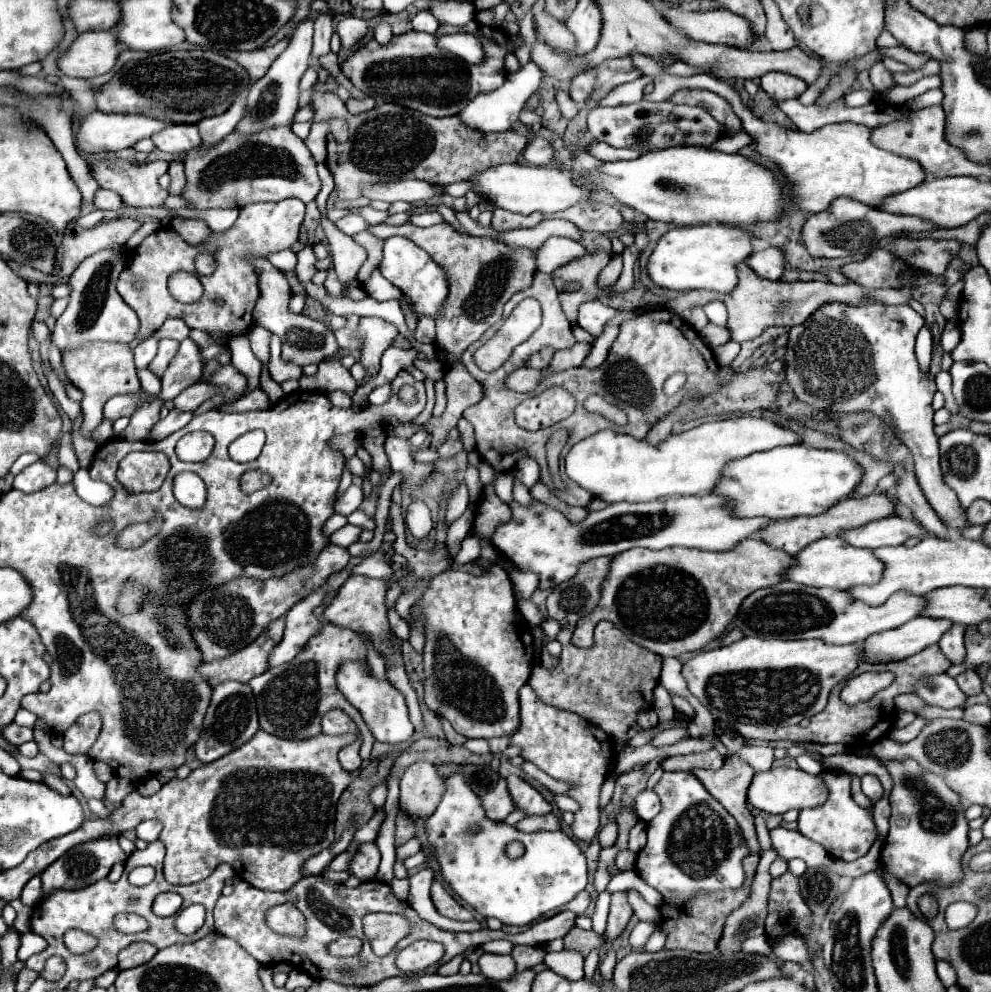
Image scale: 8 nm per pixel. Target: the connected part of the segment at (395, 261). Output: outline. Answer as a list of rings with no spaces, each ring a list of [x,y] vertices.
[[[407,237],[385,239],[383,261],[379,263],[379,269],[387,281],[391,281],[397,289],[401,289],[409,297],[409,301],[415,305],[419,315],[431,315],[435,319],[439,317],[441,305],[443,305],[447,291],[449,291],[447,275],[421,247],[417,247]]]

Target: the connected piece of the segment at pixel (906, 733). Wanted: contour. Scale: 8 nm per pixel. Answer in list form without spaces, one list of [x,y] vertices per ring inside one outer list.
[[[917,717],[917,719],[915,719],[913,723],[909,723],[907,727],[895,729],[895,731],[891,733],[891,739],[893,739],[893,741],[911,741],[911,739],[915,739],[915,737],[921,733],[923,727],[925,727],[925,719]]]

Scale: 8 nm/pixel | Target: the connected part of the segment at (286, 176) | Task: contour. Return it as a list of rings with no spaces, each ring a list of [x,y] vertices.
[[[291,127],[265,129],[253,135],[231,133],[205,155],[191,151],[185,159],[185,175],[187,185],[183,199],[191,203],[193,209],[241,209],[251,203],[283,201],[287,197],[309,203],[321,189],[315,159]]]

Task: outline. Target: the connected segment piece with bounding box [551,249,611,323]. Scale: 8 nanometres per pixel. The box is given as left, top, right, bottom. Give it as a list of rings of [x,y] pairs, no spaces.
[[[587,251],[583,257],[573,259],[551,273],[563,311],[571,323],[577,321],[577,309],[581,303],[603,297],[603,289],[597,287],[597,277],[609,259],[611,251]]]

